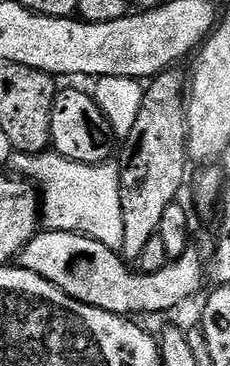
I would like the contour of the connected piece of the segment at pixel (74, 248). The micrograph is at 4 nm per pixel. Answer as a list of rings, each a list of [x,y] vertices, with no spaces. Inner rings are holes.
[[[41,229],[22,248],[18,255],[18,266],[21,270],[29,270],[42,276],[50,284],[54,284],[66,296],[78,300],[82,304],[90,304],[94,308],[102,308],[111,314],[137,316],[136,314],[164,314],[183,302],[188,302],[204,286],[204,262],[196,248],[189,248],[180,258],[169,261],[158,272],[141,274],[134,272],[133,267],[113,247],[102,244],[85,234],[62,232],[61,230]]]

